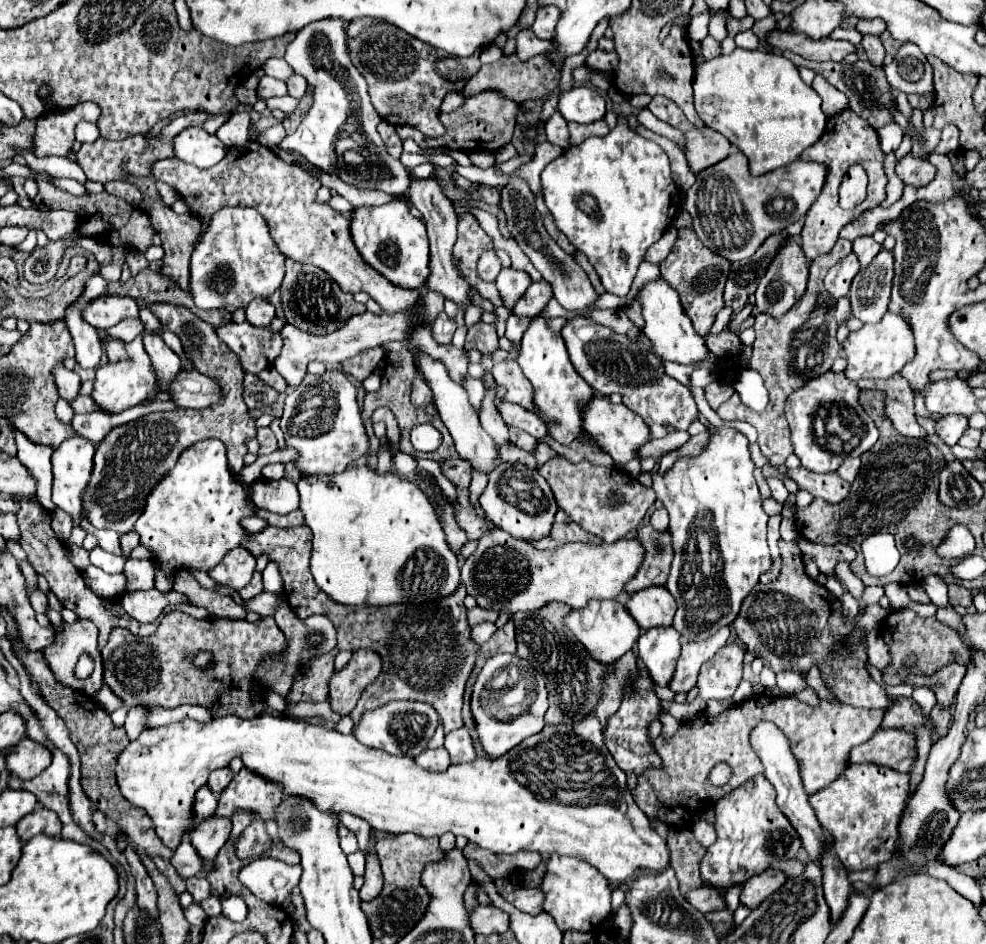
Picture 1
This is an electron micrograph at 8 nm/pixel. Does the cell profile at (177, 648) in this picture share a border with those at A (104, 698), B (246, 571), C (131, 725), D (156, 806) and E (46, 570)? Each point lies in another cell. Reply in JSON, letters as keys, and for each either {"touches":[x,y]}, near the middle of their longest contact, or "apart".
{"A":{"touches":[114,693]},"B":"apart","C":{"touches":[141,704]},"D":{"touches":[239,715]},"E":{"touches":[134,633]}}

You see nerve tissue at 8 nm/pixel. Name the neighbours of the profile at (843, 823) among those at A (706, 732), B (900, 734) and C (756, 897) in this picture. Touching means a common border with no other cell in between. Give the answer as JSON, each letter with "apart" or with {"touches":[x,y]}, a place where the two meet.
{"A":{"touches":[832,781]},"B":{"touches":[881,765]},"C":"apart"}

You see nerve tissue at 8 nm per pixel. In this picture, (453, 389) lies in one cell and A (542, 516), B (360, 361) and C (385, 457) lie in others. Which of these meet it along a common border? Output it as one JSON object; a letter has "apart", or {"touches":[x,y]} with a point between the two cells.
{"A":{"touches":[493,468]},"B":"apart","C":"apart"}

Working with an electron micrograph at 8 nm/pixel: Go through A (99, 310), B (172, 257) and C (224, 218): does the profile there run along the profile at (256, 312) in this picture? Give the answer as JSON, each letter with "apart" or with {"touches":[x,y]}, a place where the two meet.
{"A":"apart","B":"apart","C":{"touches":[256,297]}}

